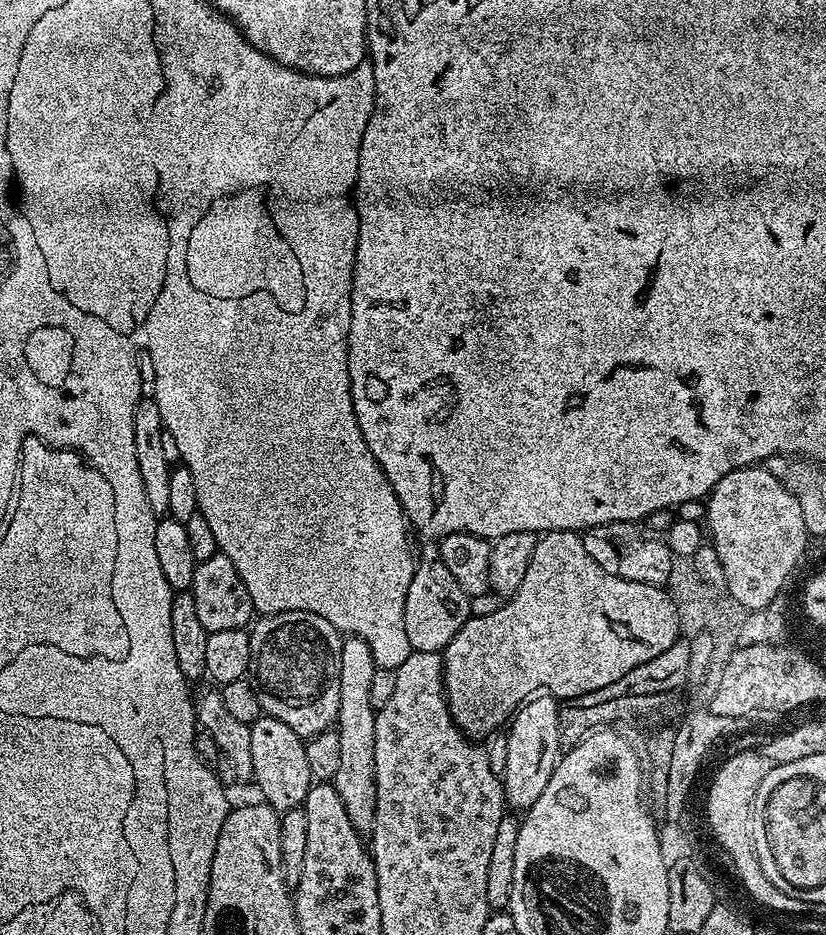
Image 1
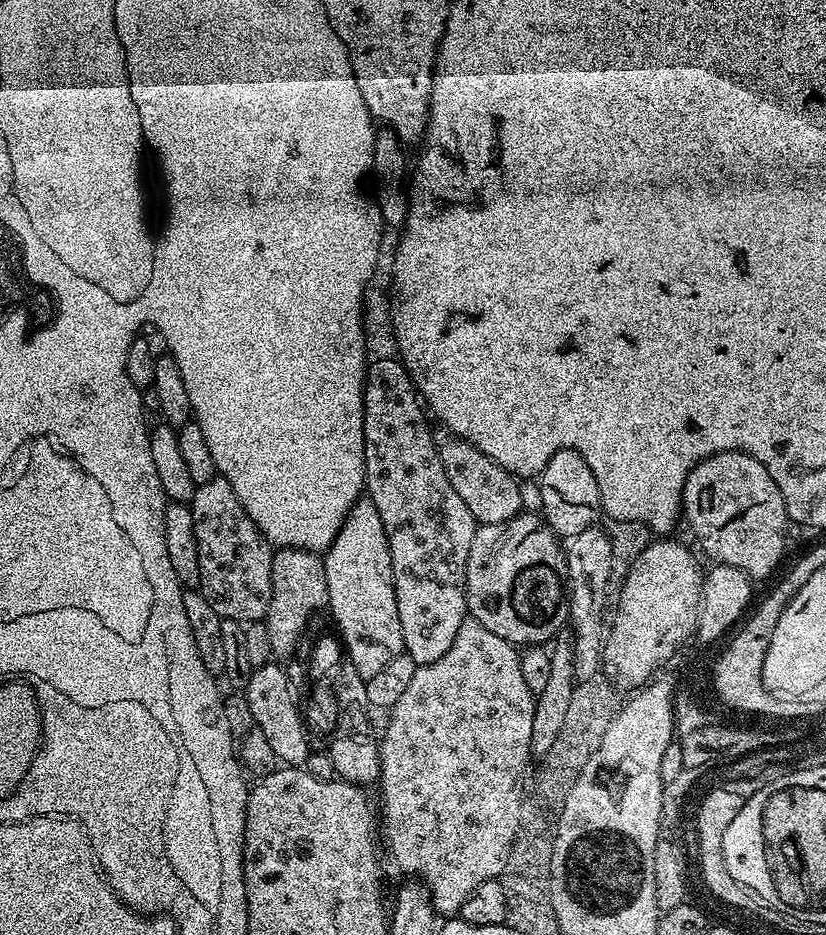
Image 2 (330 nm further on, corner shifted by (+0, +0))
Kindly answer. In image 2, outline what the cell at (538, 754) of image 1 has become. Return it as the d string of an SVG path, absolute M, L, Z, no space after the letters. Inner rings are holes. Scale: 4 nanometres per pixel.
M593 526L582 530L582 534L567 537L563 549L570 639L576 650L576 671L584 674L591 660L601 659L602 645L606 639L604 607L608 604L608 583L612 580L612 564L614 565L611 538L604 528Z

